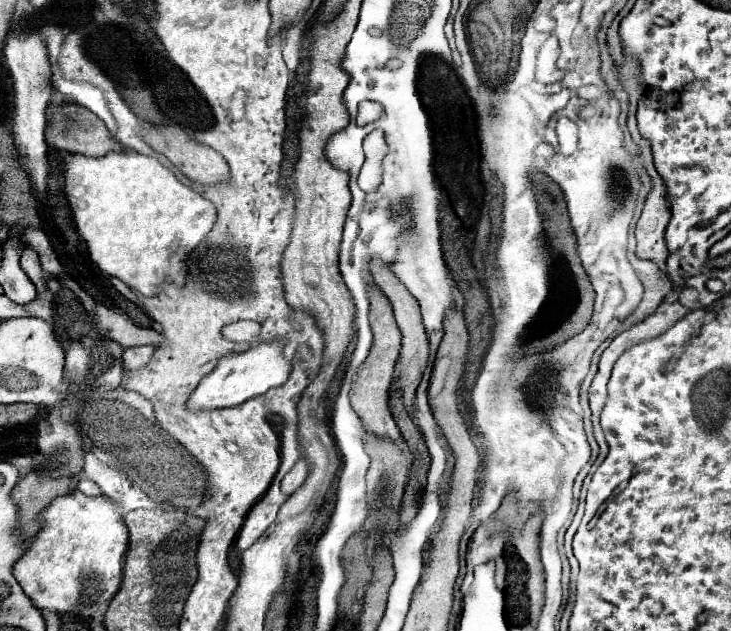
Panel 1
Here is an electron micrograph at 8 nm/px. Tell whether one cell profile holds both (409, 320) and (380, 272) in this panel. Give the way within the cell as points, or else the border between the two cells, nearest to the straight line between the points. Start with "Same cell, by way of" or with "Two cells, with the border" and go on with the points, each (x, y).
Same cell, by way of (401, 296)

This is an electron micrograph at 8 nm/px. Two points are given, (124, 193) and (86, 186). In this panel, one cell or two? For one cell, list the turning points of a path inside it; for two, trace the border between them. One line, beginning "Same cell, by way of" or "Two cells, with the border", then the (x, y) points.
Same cell, by way of (103, 184)

